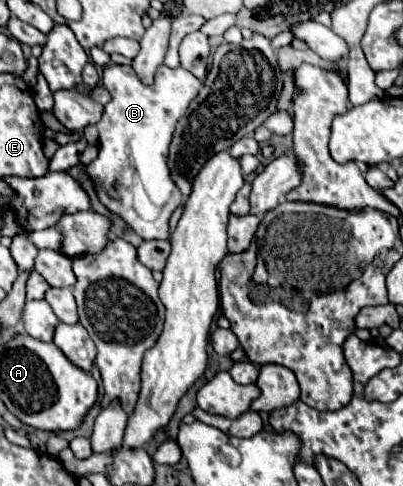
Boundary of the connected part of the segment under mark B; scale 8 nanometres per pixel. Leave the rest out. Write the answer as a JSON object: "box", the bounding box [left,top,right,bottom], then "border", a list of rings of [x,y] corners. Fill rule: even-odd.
{"box":[88,64,202,240],"border":[[[110,64],[104,68],[102,82],[106,90],[110,92],[112,100],[106,104],[102,120],[96,124],[99,132],[99,153],[98,158],[88,164],[88,176],[98,182],[98,194],[102,204],[110,210],[120,214],[134,230],[140,234],[144,240],[170,240],[170,214],[174,212],[176,206],[184,204],[184,196],[174,188],[174,182],[170,180],[170,170],[166,164],[166,152],[176,128],[178,118],[186,112],[190,100],[200,92],[202,80],[198,80],[194,74],[186,72],[184,68],[166,68],[164,64],[158,68],[154,84],[144,86],[136,76],[130,66],[118,66]],[[138,184],[138,194],[144,194],[144,216],[140,216],[134,208],[134,186]]]}

